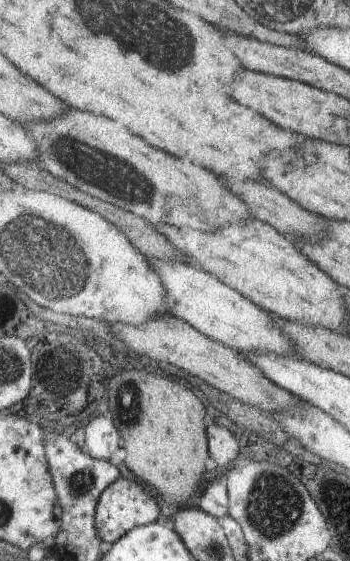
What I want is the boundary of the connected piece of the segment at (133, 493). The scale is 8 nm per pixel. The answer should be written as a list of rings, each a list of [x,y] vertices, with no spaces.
[[[119,478],[102,493],[96,514],[96,527],[103,541],[114,544],[128,531],[153,523],[159,519],[159,503],[153,494],[148,493],[145,486],[135,483],[134,480]]]

